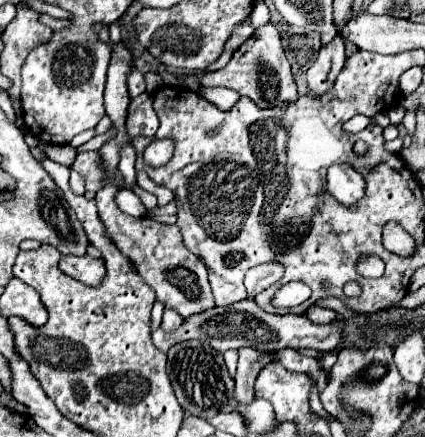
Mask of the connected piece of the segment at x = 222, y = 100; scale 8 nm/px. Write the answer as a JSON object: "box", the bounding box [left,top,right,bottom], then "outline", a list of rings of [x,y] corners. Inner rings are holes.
{"box":[199,87,239,111],"outline":[[[203,87],[199,91],[199,95],[203,99],[207,99],[207,101],[211,101],[221,111],[229,111],[237,103],[237,99],[239,99],[239,93],[235,93],[233,89],[225,89],[225,87],[213,87],[213,89]]]}

